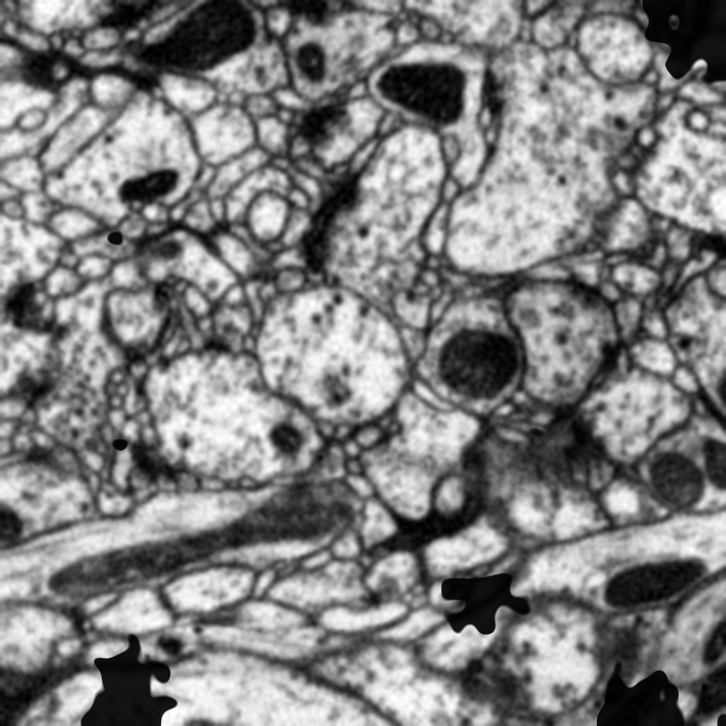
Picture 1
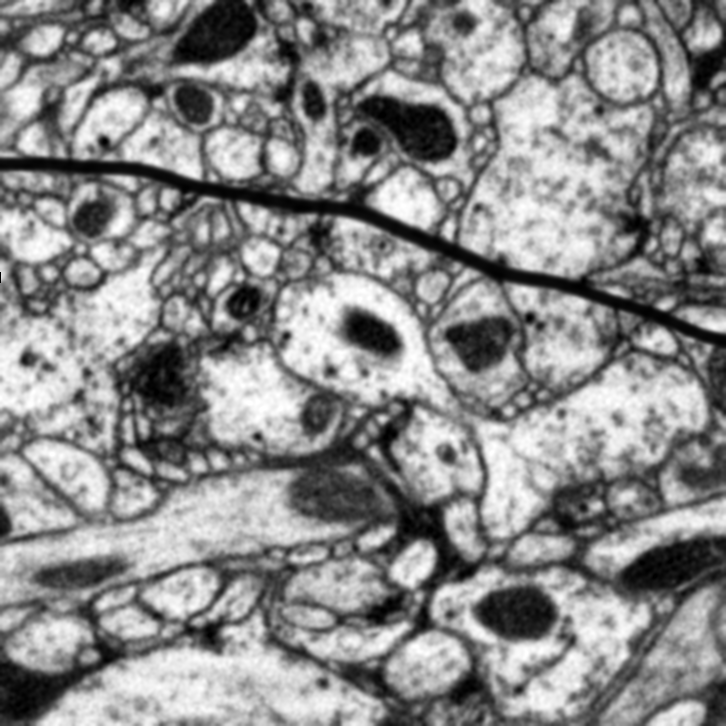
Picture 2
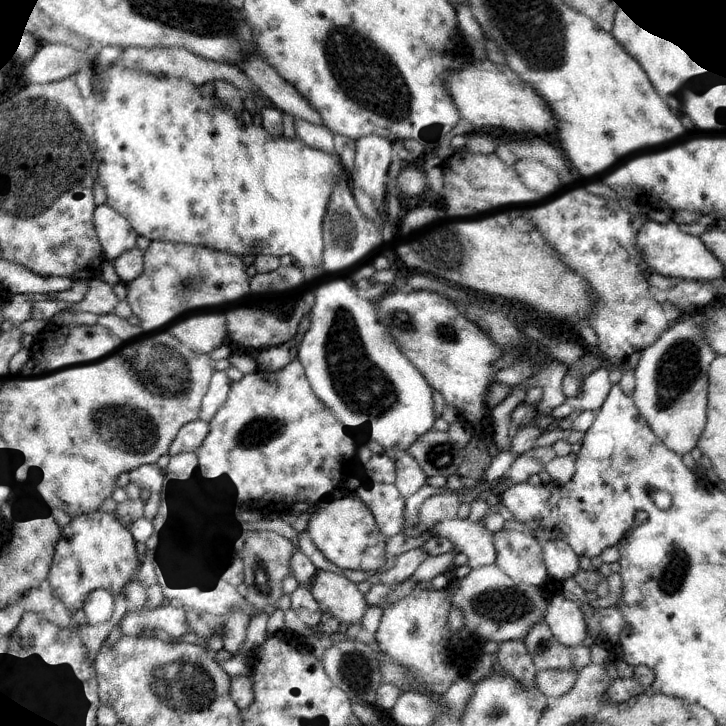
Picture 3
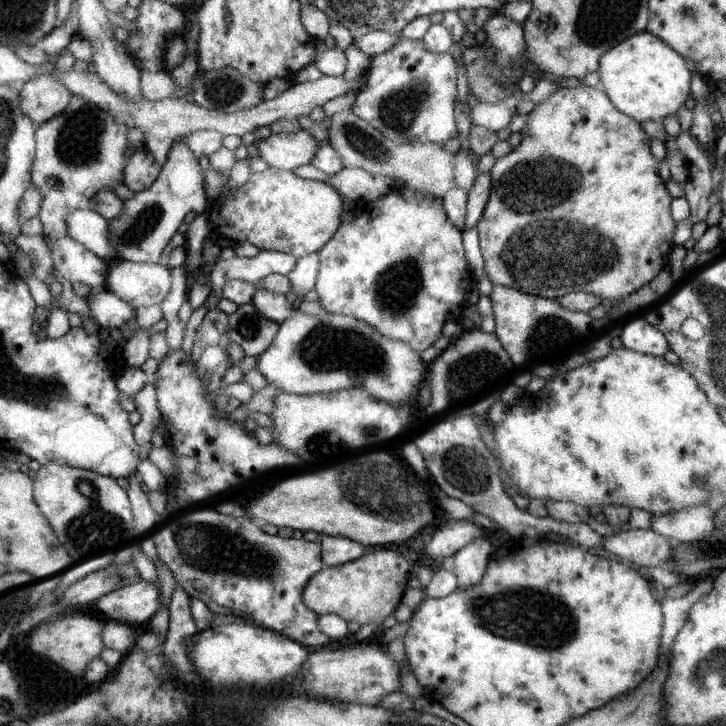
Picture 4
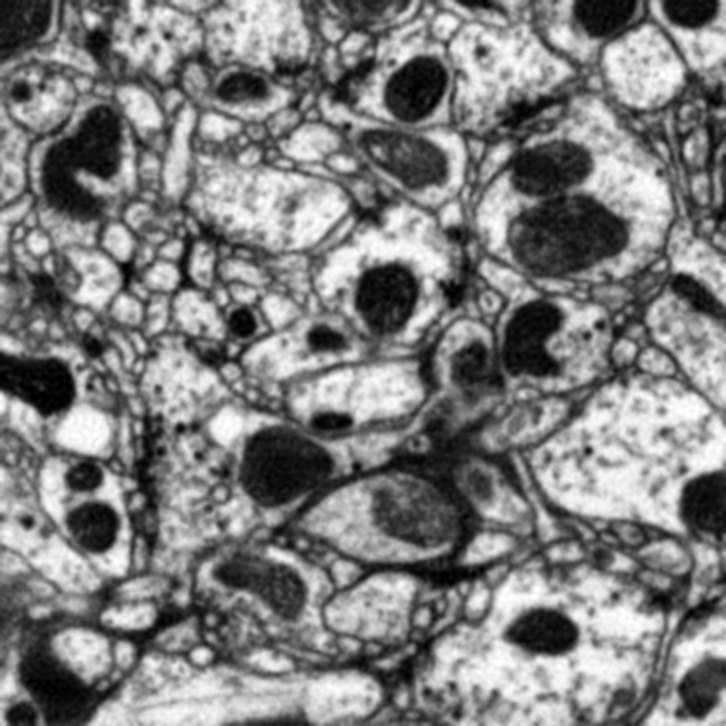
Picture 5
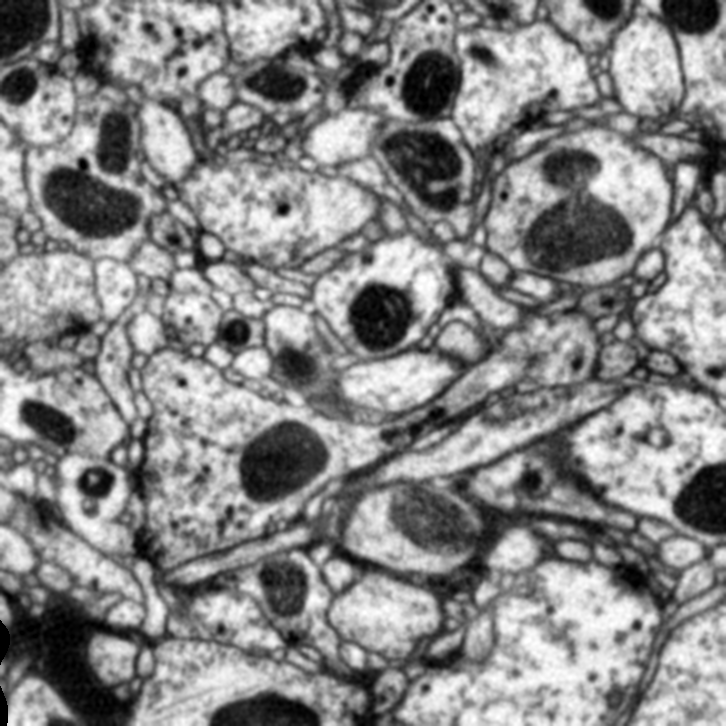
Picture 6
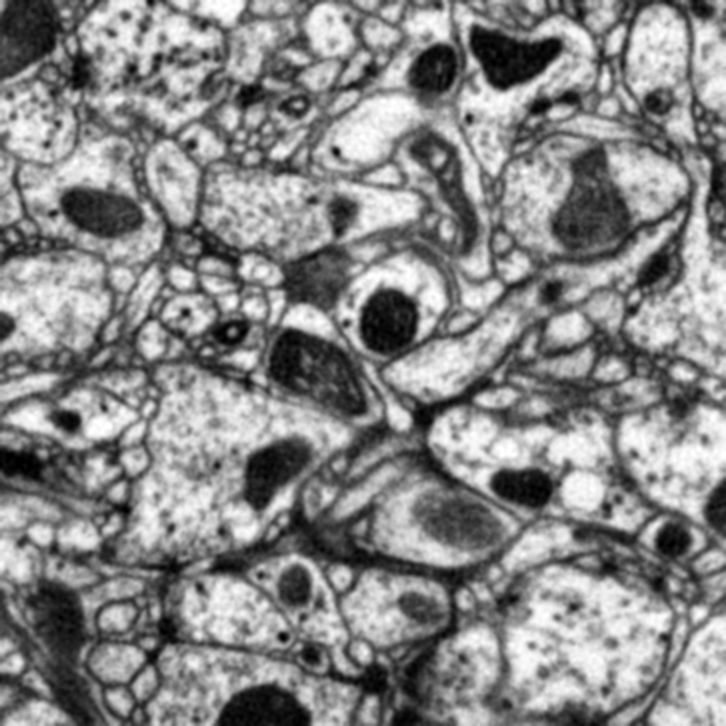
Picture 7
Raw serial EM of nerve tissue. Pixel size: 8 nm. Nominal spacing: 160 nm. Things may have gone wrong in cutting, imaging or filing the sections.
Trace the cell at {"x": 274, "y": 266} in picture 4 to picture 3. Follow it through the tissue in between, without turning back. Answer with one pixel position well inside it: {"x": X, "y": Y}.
{"x": 474, "y": 539}

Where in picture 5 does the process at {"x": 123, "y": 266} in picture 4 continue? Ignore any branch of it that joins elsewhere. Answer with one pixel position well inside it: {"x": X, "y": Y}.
{"x": 166, "y": 276}

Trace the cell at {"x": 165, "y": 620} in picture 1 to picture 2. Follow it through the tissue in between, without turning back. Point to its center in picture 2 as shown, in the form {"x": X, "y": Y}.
{"x": 131, "y": 623}

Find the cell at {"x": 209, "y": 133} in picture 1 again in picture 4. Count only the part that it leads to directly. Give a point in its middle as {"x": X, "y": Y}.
{"x": 286, "y": 152}

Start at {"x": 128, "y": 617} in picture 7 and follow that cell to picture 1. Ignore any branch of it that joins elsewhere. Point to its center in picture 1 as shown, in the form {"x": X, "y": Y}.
{"x": 198, "y": 593}

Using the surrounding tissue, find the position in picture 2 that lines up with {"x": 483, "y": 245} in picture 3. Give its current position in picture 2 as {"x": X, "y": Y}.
{"x": 313, "y": 516}

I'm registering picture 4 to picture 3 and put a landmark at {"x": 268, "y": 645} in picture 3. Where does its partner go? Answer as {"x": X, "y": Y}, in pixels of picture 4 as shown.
{"x": 298, "y": 64}

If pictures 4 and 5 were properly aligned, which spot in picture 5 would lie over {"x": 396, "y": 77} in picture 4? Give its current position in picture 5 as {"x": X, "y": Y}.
{"x": 393, "y": 71}

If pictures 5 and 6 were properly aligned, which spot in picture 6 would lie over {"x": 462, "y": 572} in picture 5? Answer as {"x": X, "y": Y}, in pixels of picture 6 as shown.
{"x": 459, "y": 578}

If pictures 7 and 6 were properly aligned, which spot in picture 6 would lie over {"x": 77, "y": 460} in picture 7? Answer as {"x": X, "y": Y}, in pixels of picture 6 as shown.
{"x": 75, "y": 464}

